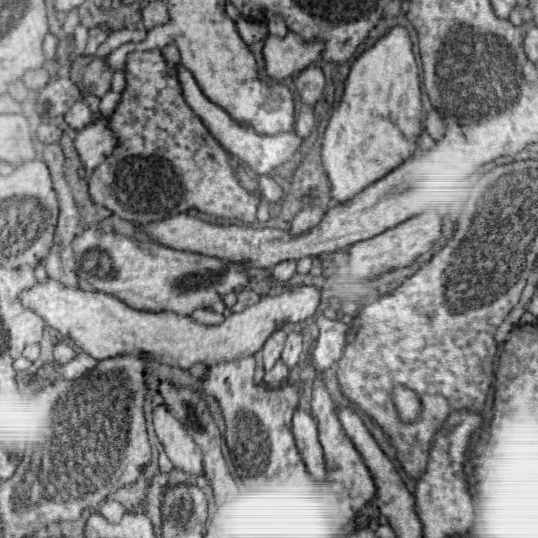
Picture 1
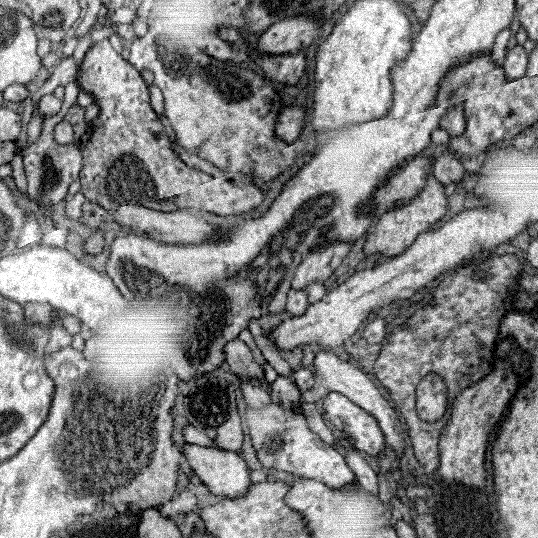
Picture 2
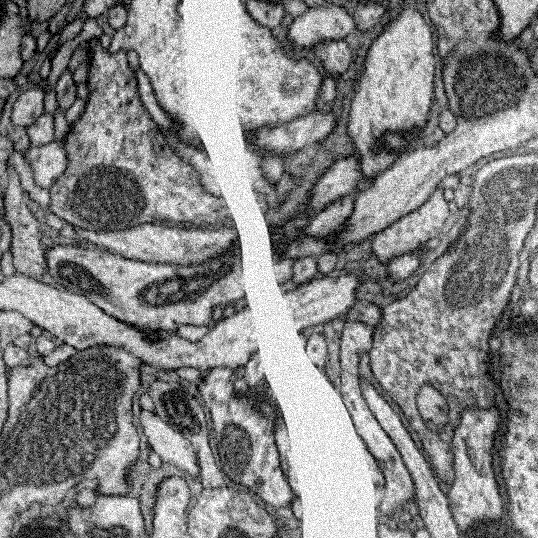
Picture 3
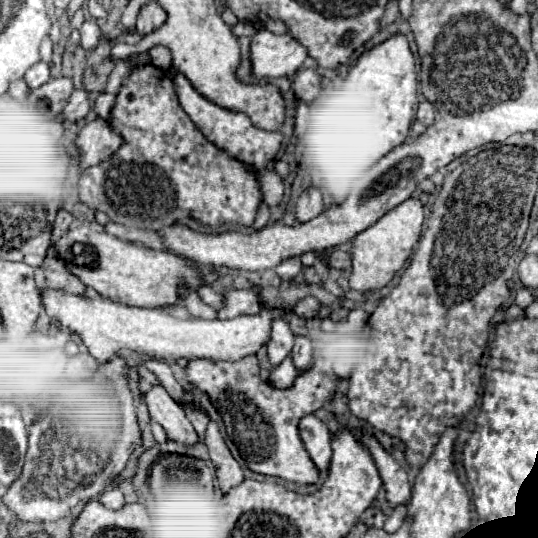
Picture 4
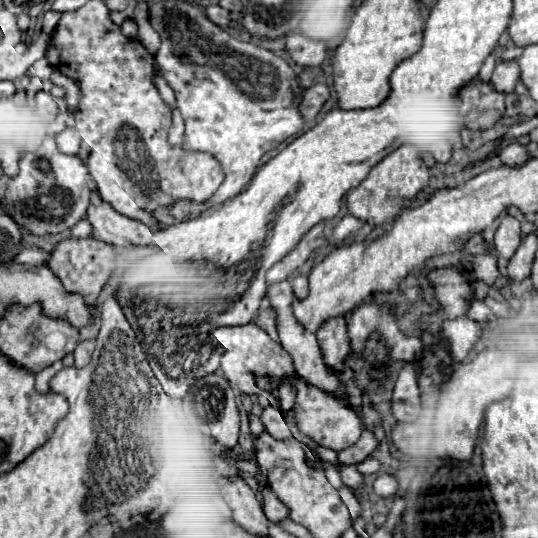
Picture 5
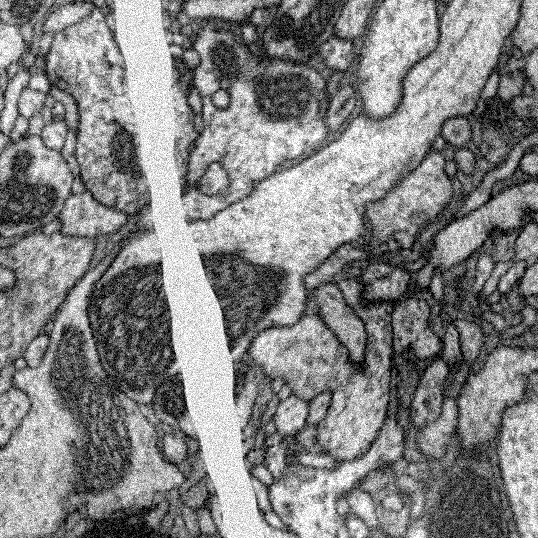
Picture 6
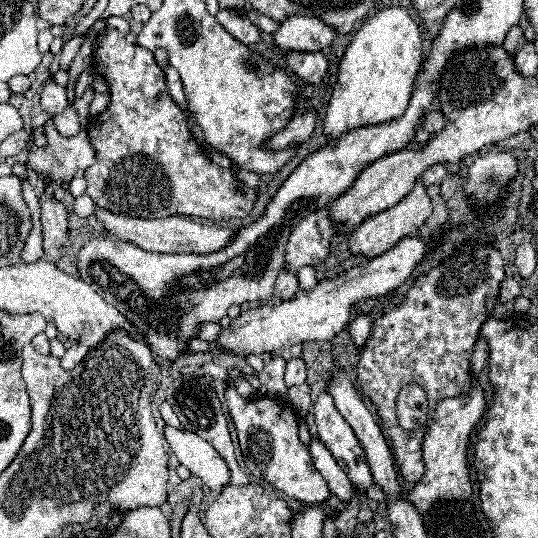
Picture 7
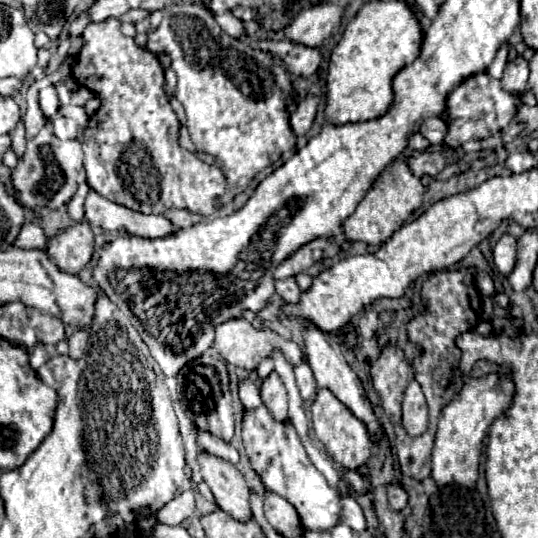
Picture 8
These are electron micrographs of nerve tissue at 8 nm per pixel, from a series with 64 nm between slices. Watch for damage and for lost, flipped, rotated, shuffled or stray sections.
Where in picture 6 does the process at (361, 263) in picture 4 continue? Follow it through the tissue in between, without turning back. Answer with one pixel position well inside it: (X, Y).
(425, 193)

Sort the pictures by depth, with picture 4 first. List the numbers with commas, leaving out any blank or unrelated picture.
4, 1, 3, 7, 2, 8, 5, 6

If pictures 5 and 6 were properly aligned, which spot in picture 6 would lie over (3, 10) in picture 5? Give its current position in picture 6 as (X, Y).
(4, 23)

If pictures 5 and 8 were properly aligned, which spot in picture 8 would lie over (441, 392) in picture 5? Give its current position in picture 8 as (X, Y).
(446, 406)

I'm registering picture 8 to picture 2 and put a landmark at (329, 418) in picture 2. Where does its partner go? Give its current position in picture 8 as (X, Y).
(318, 427)

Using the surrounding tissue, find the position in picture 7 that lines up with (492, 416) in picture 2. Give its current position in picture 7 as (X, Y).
(472, 423)

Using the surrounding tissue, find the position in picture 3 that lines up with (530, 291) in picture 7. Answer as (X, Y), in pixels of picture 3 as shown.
(537, 297)

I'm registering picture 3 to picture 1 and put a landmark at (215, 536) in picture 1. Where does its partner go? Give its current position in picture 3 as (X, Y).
(199, 521)

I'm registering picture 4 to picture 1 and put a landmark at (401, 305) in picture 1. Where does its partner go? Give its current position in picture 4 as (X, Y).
(402, 308)

